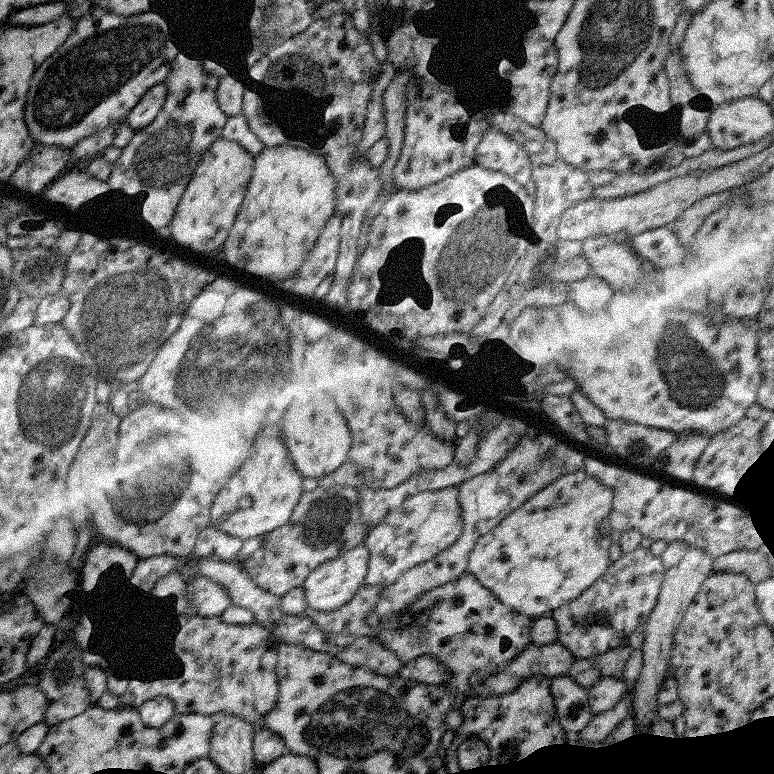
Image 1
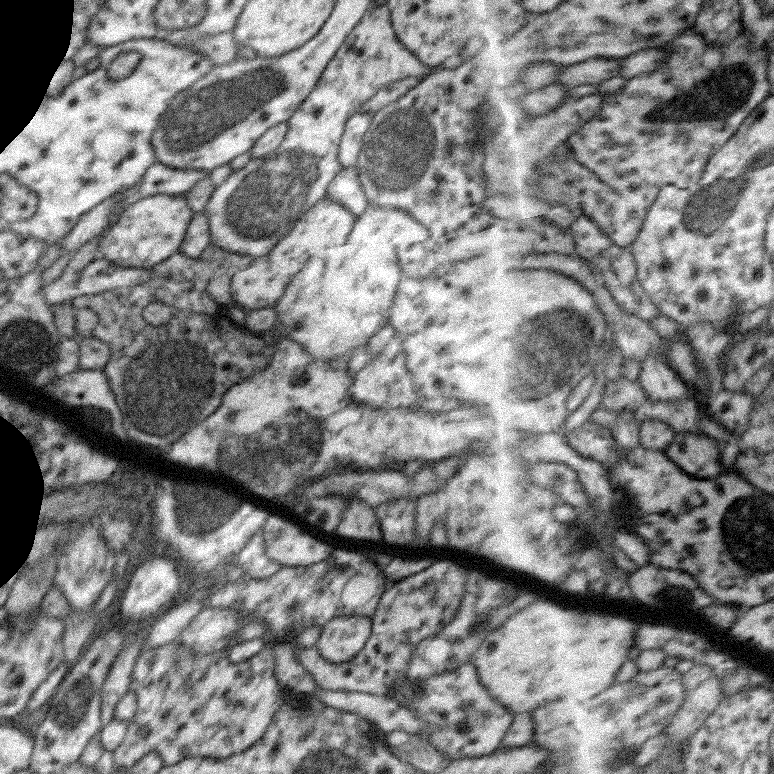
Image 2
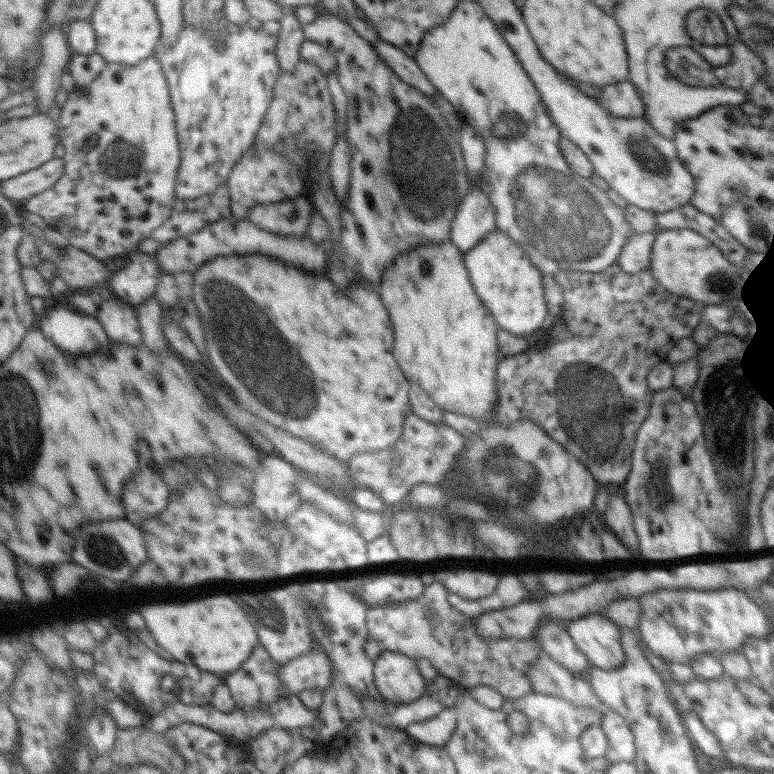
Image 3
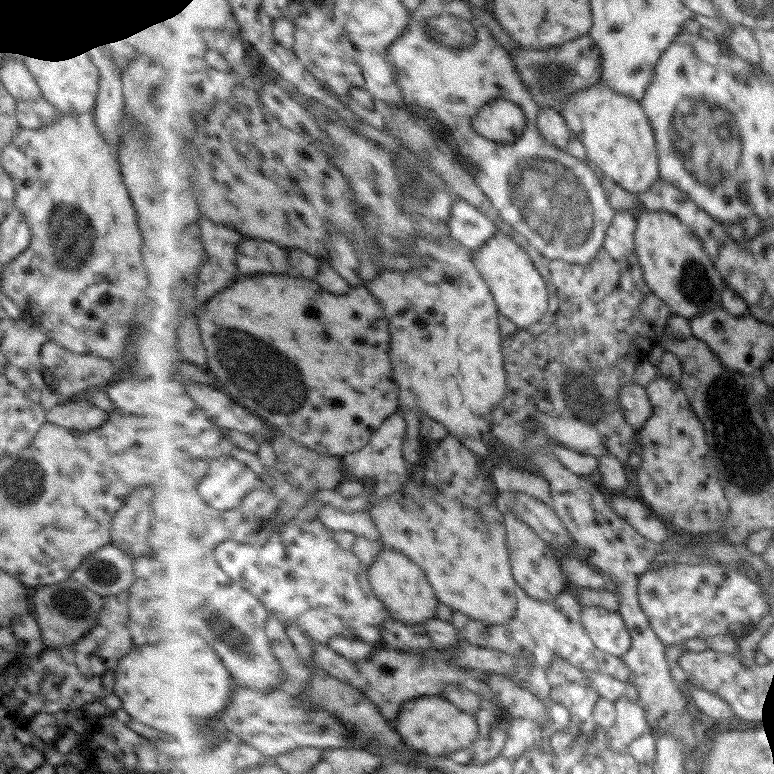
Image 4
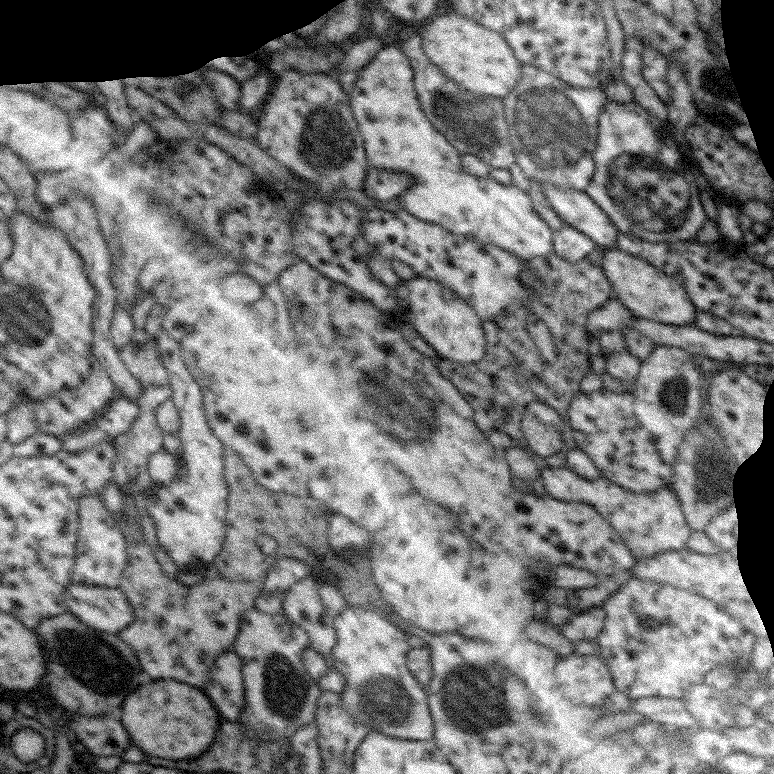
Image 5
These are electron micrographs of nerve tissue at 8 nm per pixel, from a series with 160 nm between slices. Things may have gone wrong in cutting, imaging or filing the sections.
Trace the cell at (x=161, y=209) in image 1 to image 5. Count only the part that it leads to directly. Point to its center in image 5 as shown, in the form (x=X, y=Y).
(x=399, y=138)

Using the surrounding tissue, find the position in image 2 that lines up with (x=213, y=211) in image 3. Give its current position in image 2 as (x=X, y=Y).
(x=591, y=255)

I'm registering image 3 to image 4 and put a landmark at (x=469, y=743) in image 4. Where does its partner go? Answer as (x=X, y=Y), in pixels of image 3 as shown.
(x=422, y=708)

